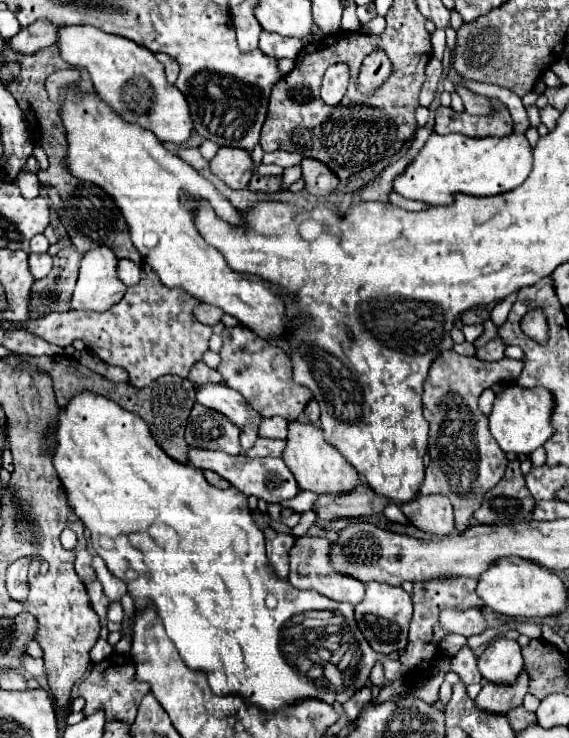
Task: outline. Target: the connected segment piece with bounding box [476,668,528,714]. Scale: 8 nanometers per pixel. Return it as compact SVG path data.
M522 668L520 678L512 682L512 686L496 686L494 682L486 682L476 696L476 706L486 712L506 714L510 708L522 704L524 694L528 692L528 672Z

